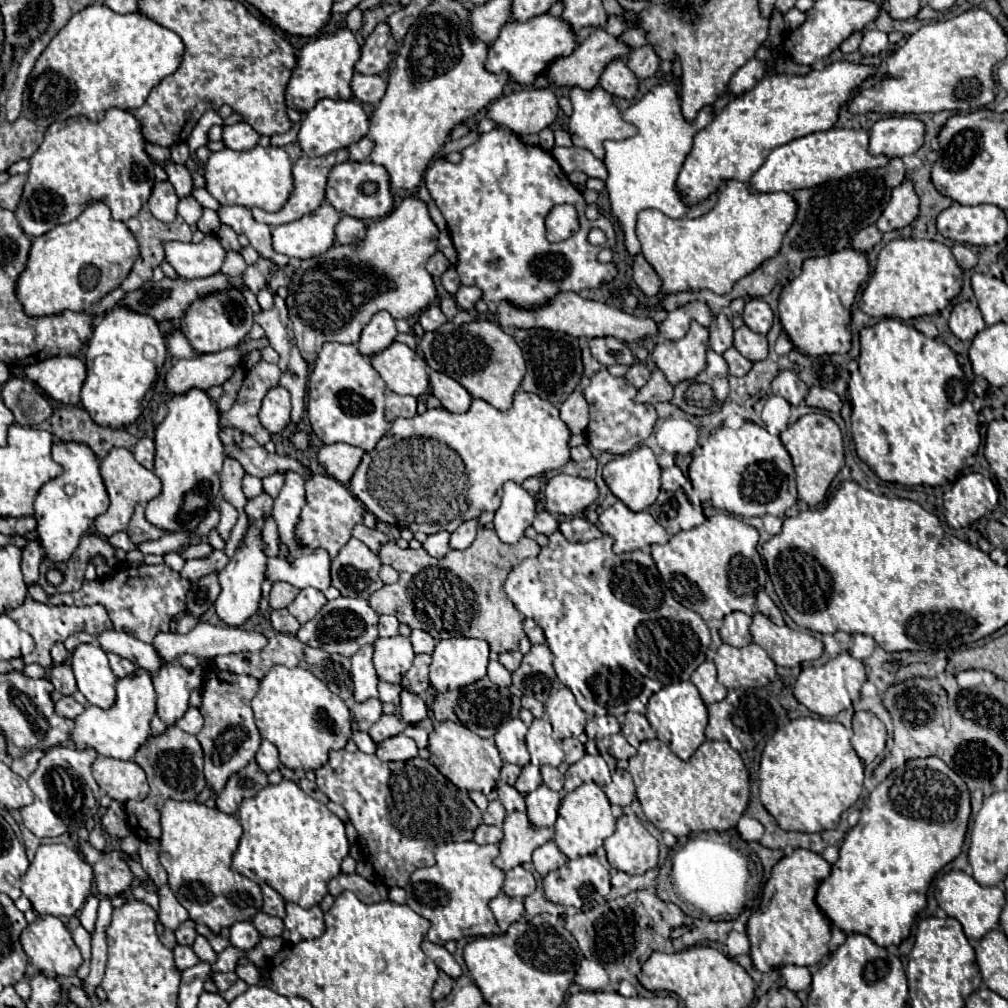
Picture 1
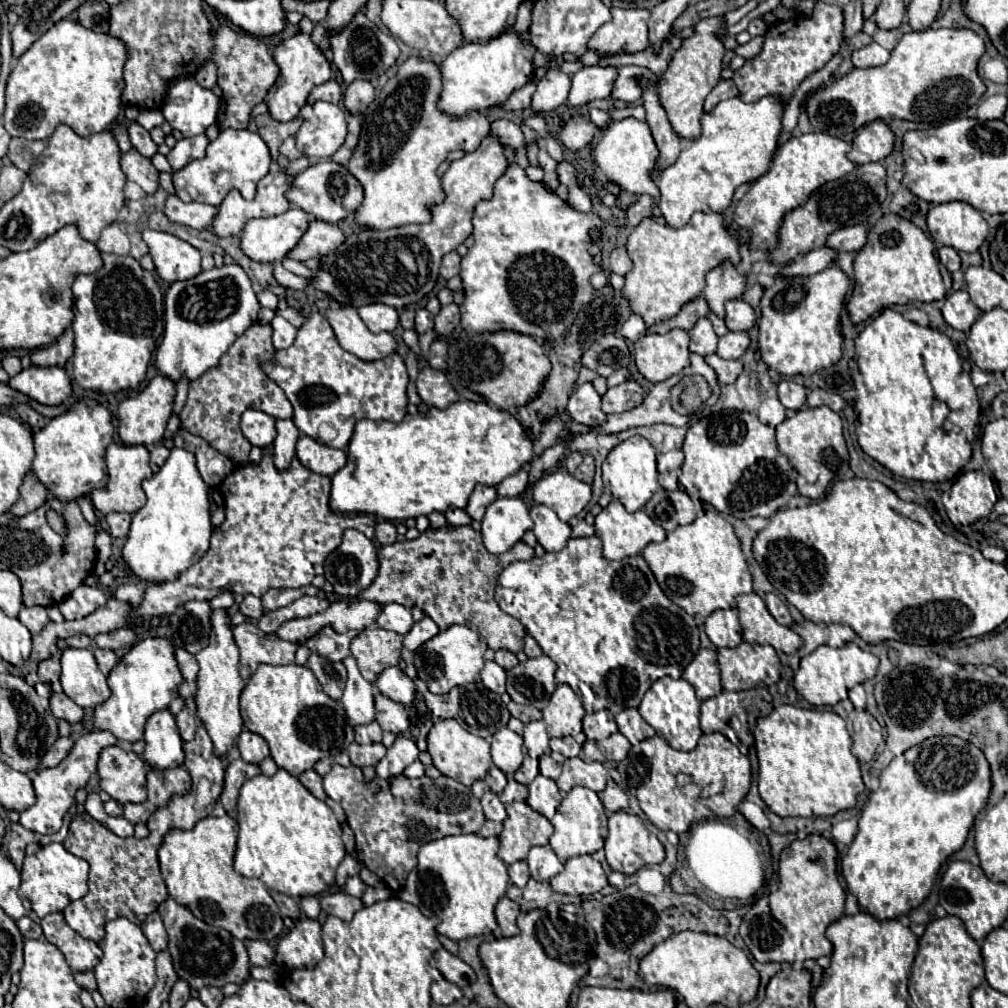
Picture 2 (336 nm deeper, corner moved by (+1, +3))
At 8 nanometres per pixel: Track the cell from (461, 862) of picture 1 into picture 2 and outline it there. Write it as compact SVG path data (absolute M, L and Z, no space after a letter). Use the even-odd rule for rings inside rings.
M455 835L429 841L419 849L419 865L409 873L399 897L417 905L427 917L437 917L437 933L453 941L489 935L497 929L493 909L509 887L507 865L497 857L497 851L497 837Z

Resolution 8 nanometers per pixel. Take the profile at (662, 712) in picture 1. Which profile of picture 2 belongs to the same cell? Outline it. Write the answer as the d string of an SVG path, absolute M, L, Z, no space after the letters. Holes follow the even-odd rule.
M663 677L649 687L639 705L639 713L655 729L655 733L663 737L673 749L691 751L703 735L699 727L699 705L701 701L695 697L695 689L685 679Z

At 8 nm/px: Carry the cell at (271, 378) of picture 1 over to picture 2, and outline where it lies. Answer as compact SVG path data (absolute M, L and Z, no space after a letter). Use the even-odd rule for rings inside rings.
M253 323L237 341L229 347L229 351L221 357L219 367L211 369L197 381L189 383L189 397L181 411L181 427L189 431L191 435L197 435L205 439L215 451L229 457L231 461L239 465L249 463L249 451L251 445L241 437L239 419L241 413L247 409L263 411L275 419L291 419L293 407L289 401L285 401L285 393L261 373L261 361L269 361L273 357L273 345L271 345L271 325Z

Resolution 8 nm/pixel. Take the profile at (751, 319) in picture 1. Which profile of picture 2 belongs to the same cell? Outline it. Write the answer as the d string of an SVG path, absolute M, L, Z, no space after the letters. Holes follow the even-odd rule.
M743 299L727 301L725 303L725 311L727 311L725 325L727 325L729 331L749 331L757 321L751 305L745 303Z

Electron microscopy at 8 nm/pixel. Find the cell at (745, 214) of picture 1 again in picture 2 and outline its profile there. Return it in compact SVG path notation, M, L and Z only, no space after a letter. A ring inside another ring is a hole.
M693 213L691 221L681 229L659 225L653 219L643 219L629 235L627 253L633 261L633 269L625 275L621 297L629 301L635 315L641 315L645 325L657 325L679 313L681 305L699 297L705 289L705 275L721 261L729 259L739 263L737 233L731 233L723 225L719 213Z

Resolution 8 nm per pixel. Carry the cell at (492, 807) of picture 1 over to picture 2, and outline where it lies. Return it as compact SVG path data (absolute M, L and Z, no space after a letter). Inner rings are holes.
M487 791L483 797L481 797L481 805L483 805L483 811L485 811L485 817L491 819L491 821L505 821L507 817L507 811L503 807L503 803L499 801L499 797L491 791Z

